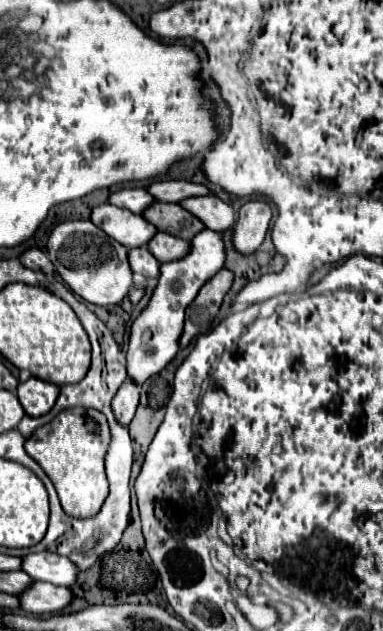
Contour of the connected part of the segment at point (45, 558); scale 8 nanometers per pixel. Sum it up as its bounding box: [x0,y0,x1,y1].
[22,551,76,587]

